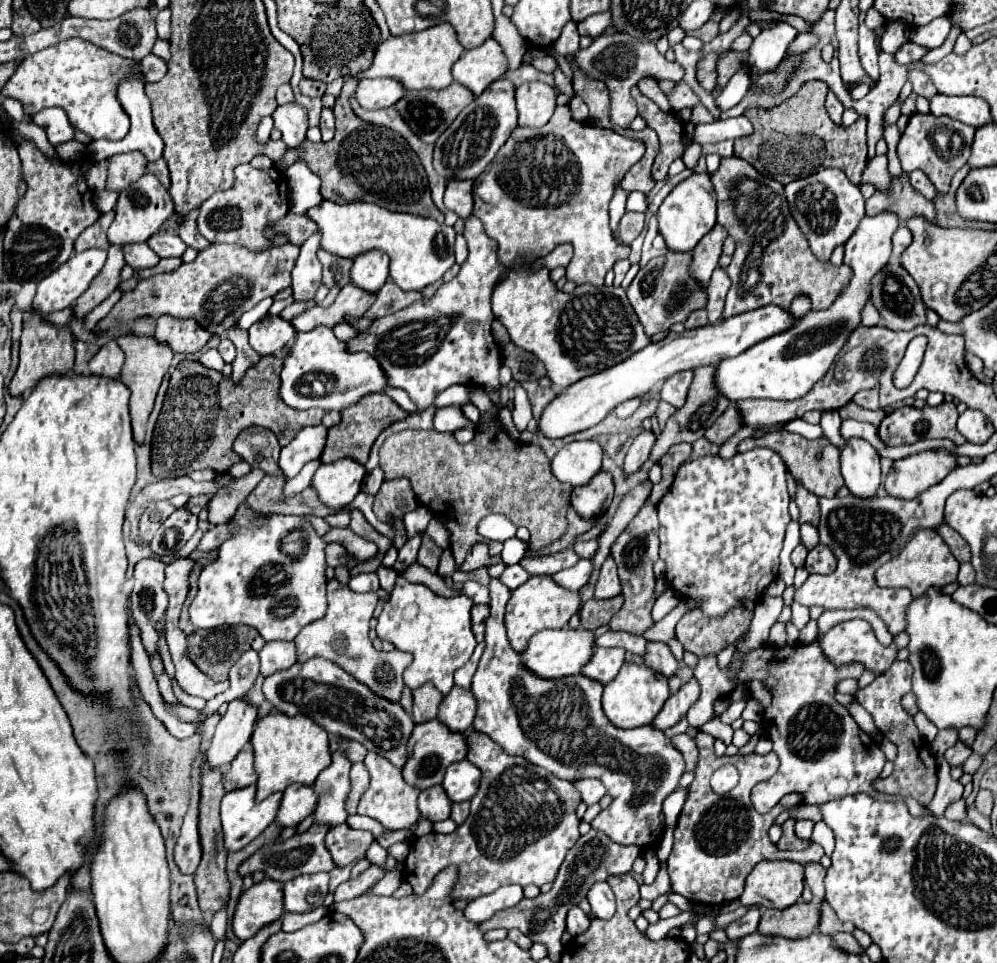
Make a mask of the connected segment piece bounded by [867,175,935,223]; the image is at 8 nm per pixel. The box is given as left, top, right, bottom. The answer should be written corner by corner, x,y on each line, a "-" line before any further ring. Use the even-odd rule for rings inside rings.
903,175
901,179
893,179
889,191
875,191
875,195
867,199
867,215
877,215
881,211
891,211
901,221
907,221
911,217
923,217
929,223
935,223
933,201
921,197
919,193
913,193
907,175

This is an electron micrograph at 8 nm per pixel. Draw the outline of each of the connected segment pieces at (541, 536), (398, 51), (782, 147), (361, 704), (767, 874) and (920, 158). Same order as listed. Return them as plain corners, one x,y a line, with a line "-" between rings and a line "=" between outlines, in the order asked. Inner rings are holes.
481,415
473,441
461,445
455,441
451,433
437,433
437,431
401,431
397,435
391,435
383,447
381,447
381,469
385,471
385,479
395,477
407,477
411,481
411,487
417,495
419,505
427,507
435,517
441,517
443,525
449,531
451,541
451,553
455,557
457,567
463,565
469,549
475,543
487,543
489,555
495,557
501,553
501,543
497,541
485,541
477,533
477,523
489,513
505,513
513,519
515,525
527,527
531,533
531,551
539,551
557,539
561,539
567,533
567,507
571,497
571,485
557,481
549,473
549,459
545,457
543,449
535,443
519,443
507,435
499,419
=
449,23
433,25
419,33
389,37
383,41
375,55
373,65
363,71
365,77
393,77
405,85
405,89
441,89
453,81
451,67
463,55
463,45
457,41
455,29
=
821,81
801,87
801,91
771,111
749,109
745,115
755,131
749,137
735,141
735,155
751,163
761,175
771,177
783,185
807,177
821,167
839,167
853,185
861,185
861,173
867,161
865,145
865,117
859,117
851,127
835,125
825,109
827,89
=
313,657
305,663
295,663
285,671
277,671
269,675
263,683
263,695
281,713
285,715
303,713
313,721
321,723
327,729
327,733
359,741
361,745
365,745
367,751
385,757
397,769
403,769
407,763
407,741
415,725
411,717
403,711
399,703
383,701
383,697
369,693
365,685
357,683
349,673
345,673
341,667
337,667
327,659
-
343,713
347,715
347,721
341,719
-
367,725
375,729
375,739
369,739
363,733
363,727
=
761,861
745,879
745,891
739,897
743,907
763,907
763,909
785,909
797,903
803,891
803,865
793,861
=
915,113
909,117
907,129
901,133
901,139
897,145
897,155
899,155
901,167
905,173
921,169
931,179
931,183
937,187
937,191
941,195
945,195
949,191
953,175
967,163
967,159
971,155
973,135
975,135
973,127
959,123
955,119
933,117
931,113
927,113
927,115

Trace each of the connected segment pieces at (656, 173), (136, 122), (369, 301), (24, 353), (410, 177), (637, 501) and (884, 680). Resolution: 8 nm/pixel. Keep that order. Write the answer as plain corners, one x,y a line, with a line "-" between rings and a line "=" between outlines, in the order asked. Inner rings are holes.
637,87
631,89
631,95
637,101
639,115
645,119
647,127
653,129
657,133
657,137
659,137
661,147
659,147
659,153
655,157
651,175
653,175
653,181
663,181
667,177
669,165
675,159
679,159
683,155
683,151
685,151
685,145
683,145
685,123
675,113
661,111
651,99
643,97
=
139,77
121,79
121,83
117,85
117,99
119,99
123,111
131,119
131,129
129,129
129,133
121,141
103,141
103,139
97,139
97,141
93,141
91,145
88,145
88,149
95,161
100,162
114,154
136,150
141,151
149,161
157,161
161,157
161,153
163,153
163,141
161,141
159,133
153,127
153,121
151,121
151,103
149,103
149,99
145,95
143,87
145,87
145,83
=
347,283
335,303
327,309
315,305
313,309
307,309
299,315
295,315
291,319
291,325
297,329
297,331
309,331
313,329
313,325
329,325
333,327
335,323
339,321
345,321
345,315
353,315
353,317
361,317
375,301
375,293
365,293
363,289
359,289
357,285
353,283
=
31,311
31,319
23,325
23,335
21,335
21,353
19,353
19,367
9,383
9,393
11,397
21,397
27,391
31,391
43,377
49,375
67,375
73,369
73,359
75,359
75,339
71,331
53,327
45,321
41,321
39,313
=
347,79
337,103
333,107
335,113
335,121
337,121
337,131
333,141
329,143
305,143
305,153
301,153
309,165
309,169
313,173
317,173
321,177
321,195
327,201
335,201
335,203
349,203
349,201
371,201
379,207
385,207
389,211
403,211
403,213
415,213
421,217
431,217
437,223
443,223
443,213
435,207
433,199
431,199
431,191
429,191
429,181
427,181
427,173
425,169
421,171
421,161
417,157
417,153
409,147
409,143
395,133
393,129
387,127
379,127
367,121
361,121
351,105
349,99
355,95
357,89
357,79
=
645,481
645,483
639,483
633,491
629,491
629,493
623,497
623,501
621,501
619,509
615,511
613,519
609,521
607,529
605,529
603,535
597,539
597,541
599,541
599,549
597,549
595,557
591,559
593,565
595,565
593,577
591,577
591,581
589,581
591,585
595,585
595,581
597,581
597,571
599,571
599,567
603,565
603,561
607,559
609,549
611,549
613,541
619,537
621,529
625,529
625,525
635,517
635,513
645,505
645,501
647,501
647,497
649,497
649,493
651,493
651,487
653,487
651,481
=
895,661
885,675
875,677
873,683
869,683
865,689
861,689
855,695
855,699
873,715
881,735
899,747
899,755
895,759
895,771
887,779
877,779
875,789
899,797
913,797
921,805
927,805
935,795
937,765
927,743
919,737
913,717
909,717
909,713
901,709
901,697
911,689
911,675
913,675
913,667
909,661

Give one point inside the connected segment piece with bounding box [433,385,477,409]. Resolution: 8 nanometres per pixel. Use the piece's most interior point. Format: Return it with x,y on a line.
458,394

